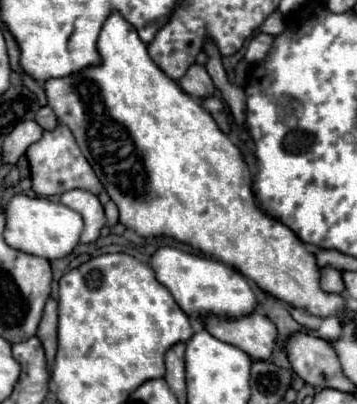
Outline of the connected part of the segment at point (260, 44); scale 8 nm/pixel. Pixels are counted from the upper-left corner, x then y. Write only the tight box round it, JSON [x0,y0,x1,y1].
[246,33,274,65]

